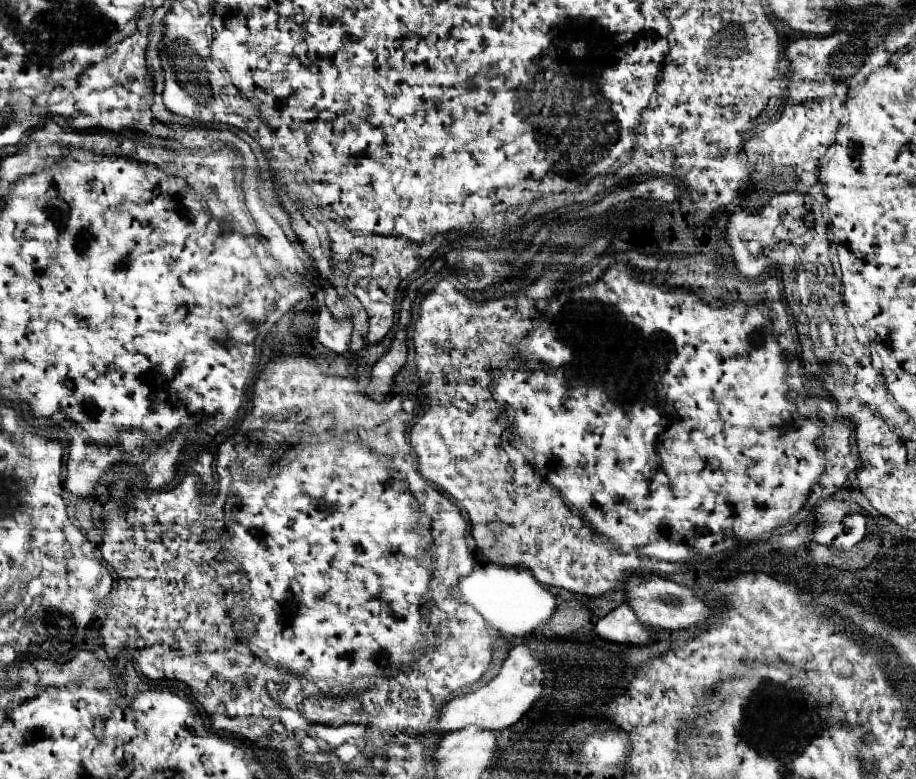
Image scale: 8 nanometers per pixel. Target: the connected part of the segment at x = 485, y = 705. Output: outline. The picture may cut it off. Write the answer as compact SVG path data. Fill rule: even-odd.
M517 645L509 651L509 657L503 661L499 675L495 679L491 679L485 687L477 689L475 693L455 697L443 707L439 727L435 733L445 735L449 731L457 731L467 725L477 725L489 731L507 729L513 723L517 723L529 711L529 707L541 697L543 691L541 681L543 681L543 663L529 651L529 647Z

